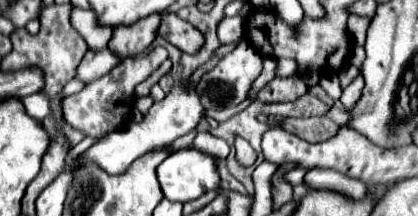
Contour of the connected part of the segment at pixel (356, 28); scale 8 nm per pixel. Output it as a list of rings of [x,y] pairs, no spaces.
[[[351,16],[351,18],[347,20],[347,30],[349,30],[351,40],[355,42],[355,46],[363,46],[363,44],[365,44],[367,26],[369,26],[369,22],[367,22],[365,18],[359,18],[359,16]]]

